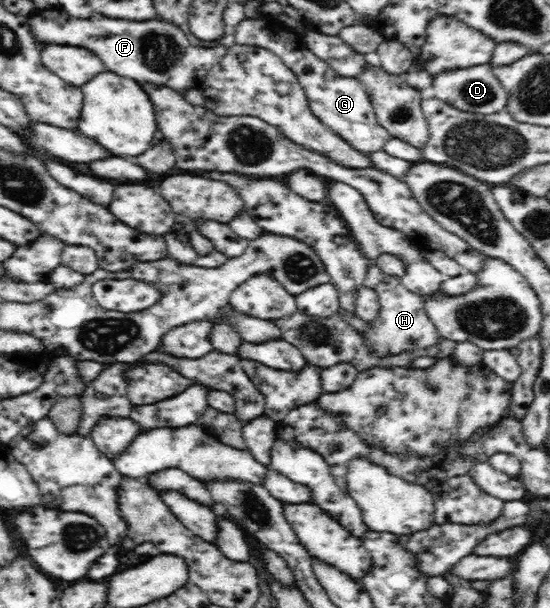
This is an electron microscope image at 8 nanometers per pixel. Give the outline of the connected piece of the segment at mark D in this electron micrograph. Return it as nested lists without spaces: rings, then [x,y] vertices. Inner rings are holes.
[[[490,64],[445,71],[432,77],[430,95],[463,112],[490,115],[506,108],[508,94],[499,79],[494,75],[494,67]]]

